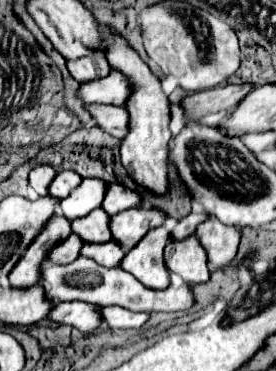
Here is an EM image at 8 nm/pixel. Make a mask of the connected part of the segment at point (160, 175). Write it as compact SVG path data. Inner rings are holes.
M105 32L105 40L107 40L107 60L109 60L111 68L129 76L129 80L135 88L127 102L127 110L131 114L131 124L129 124L129 134L121 142L121 164L125 166L129 178L135 184L147 188L149 192L153 192L157 196L163 196L169 192L169 160L167 160L169 140L171 140L169 98L163 94L161 82L157 80L157 76L127 46L127 42L119 34Z

